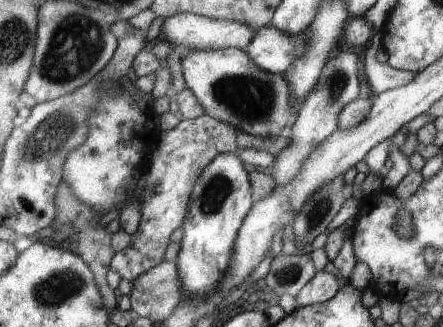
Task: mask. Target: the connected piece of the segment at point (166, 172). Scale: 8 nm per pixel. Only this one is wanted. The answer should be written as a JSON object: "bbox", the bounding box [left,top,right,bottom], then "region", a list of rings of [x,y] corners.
{"bbox":[109,114,236,281],"region":[[[206,114],[195,119],[182,119],[172,130],[162,131],[150,156],[149,166],[143,172],[145,195],[141,202],[138,228],[131,236],[130,244],[114,253],[109,267],[115,268],[122,278],[131,281],[160,265],[165,260],[172,234],[188,216],[194,185],[205,172],[206,166],[219,154],[235,153],[236,150],[236,129]]]}

